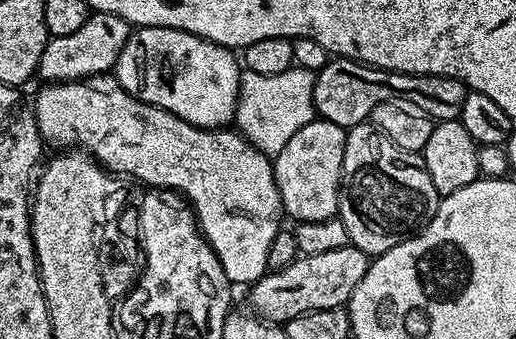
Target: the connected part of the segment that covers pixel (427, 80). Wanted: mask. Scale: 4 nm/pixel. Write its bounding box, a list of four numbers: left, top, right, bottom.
[313,56,468,129]

